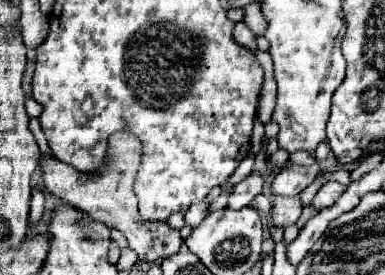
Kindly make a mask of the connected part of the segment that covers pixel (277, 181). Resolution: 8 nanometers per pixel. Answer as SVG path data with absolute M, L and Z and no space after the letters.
M314 163L312 167L296 167L296 165L284 167L272 179L270 185L272 197L296 197L304 187L308 187L314 181L318 169L320 169L318 163Z

